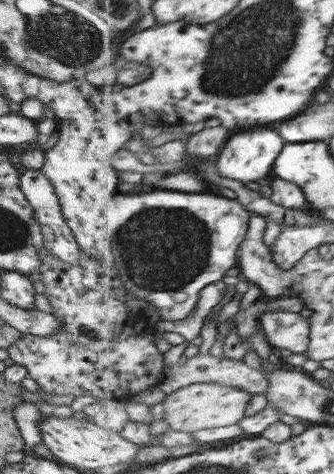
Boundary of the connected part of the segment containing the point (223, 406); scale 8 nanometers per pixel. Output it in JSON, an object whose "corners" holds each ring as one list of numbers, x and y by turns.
{"corners":[[202,382,180,388,172,394,167,394,163,400,164,421,170,431,196,433,202,430,238,425,248,412,248,404,252,393,237,386,224,386,217,382]]}

